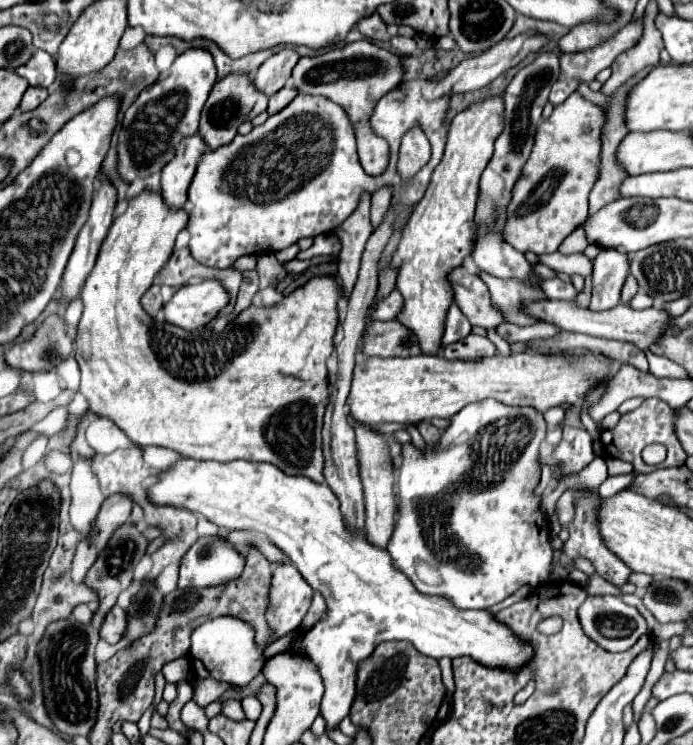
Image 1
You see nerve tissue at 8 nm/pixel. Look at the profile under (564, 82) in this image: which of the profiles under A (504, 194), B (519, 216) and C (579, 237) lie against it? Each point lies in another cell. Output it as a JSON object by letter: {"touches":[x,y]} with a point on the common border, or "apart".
{"A":{"touches":[556,78]},"B":{"touches":[566,98]},"C":"apart"}

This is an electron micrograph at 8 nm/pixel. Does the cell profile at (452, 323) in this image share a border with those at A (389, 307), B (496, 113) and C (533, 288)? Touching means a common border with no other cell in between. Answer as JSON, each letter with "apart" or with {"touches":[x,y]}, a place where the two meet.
{"A":"apart","B":{"touches":[443,325]},"C":"apart"}

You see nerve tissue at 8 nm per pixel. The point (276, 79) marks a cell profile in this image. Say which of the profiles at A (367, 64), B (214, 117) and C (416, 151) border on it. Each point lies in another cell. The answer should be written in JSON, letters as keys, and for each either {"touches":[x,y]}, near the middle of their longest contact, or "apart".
{"A":{"touches":[292,70]},"B":{"touches":[254,86]},"C":"apart"}

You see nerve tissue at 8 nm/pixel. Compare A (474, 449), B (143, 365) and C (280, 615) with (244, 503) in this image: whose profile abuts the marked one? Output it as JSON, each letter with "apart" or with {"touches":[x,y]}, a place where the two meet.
{"A":{"touches":[425,593]},"B":{"touches":[255,461]},"C":{"touches":[301,575]}}

